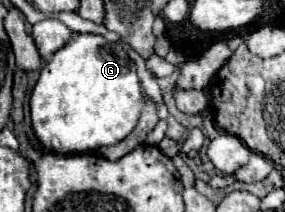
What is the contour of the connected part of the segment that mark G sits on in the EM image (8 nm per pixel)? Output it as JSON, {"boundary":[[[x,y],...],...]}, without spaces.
{"boundary":[[[75,33],[51,61],[41,69],[41,77],[31,93],[31,123],[37,139],[53,153],[87,153],[103,145],[115,145],[125,139],[137,125],[143,97],[139,87],[139,77],[135,73],[135,63],[129,59],[121,43],[107,41],[95,33]]]}

